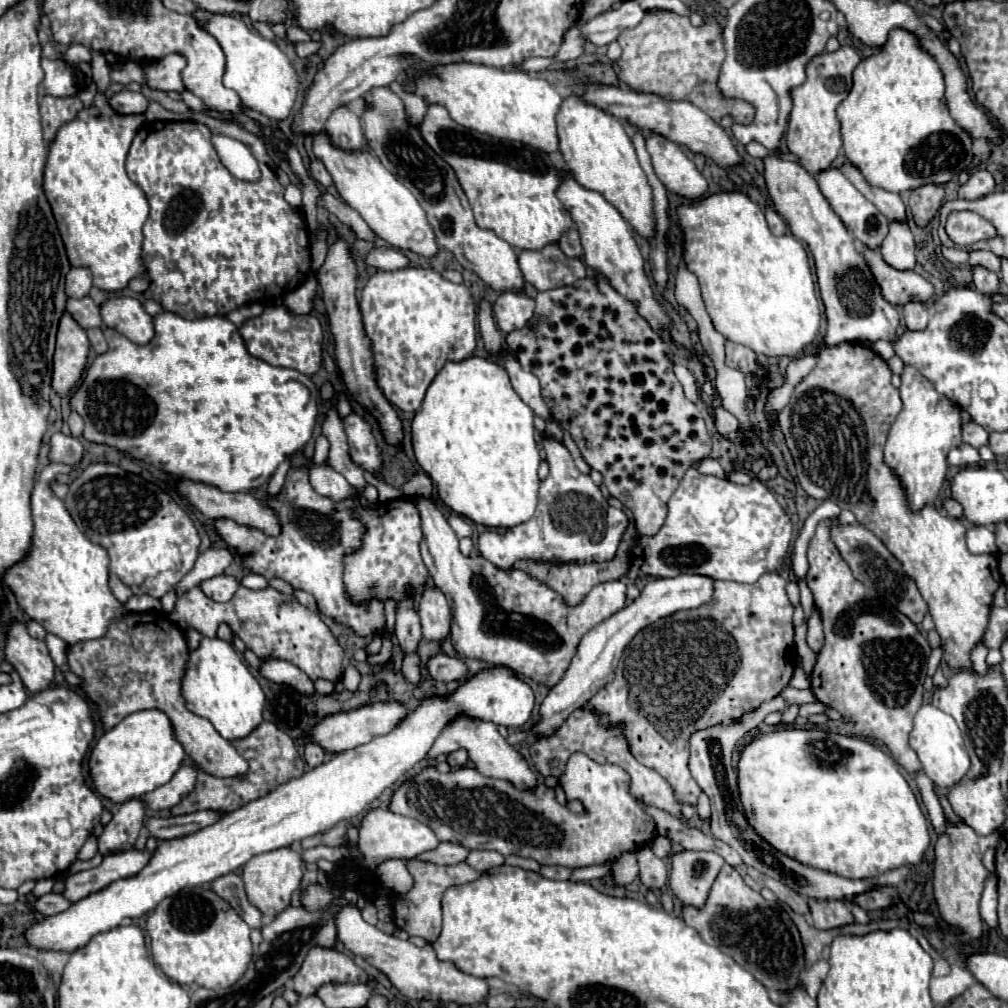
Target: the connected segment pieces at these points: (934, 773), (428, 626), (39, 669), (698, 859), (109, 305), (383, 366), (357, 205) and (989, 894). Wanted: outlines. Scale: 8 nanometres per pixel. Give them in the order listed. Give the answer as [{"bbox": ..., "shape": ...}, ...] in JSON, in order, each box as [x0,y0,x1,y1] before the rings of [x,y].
[{"bbox":[909,704,971,788],"shape":[[[923,704],[919,708],[919,712],[915,714],[913,730],[909,736],[909,746],[917,752],[921,764],[923,764],[923,772],[939,788],[951,788],[953,784],[961,782],[961,776],[965,776],[965,772],[969,770],[971,760],[969,760],[967,748],[963,744],[961,730],[957,728],[955,720],[949,714],[935,708],[933,704]]]},{"bbox":[419,588,451,642],"shape":[[[425,588],[419,602],[419,616],[423,626],[423,636],[433,642],[441,642],[449,636],[451,628],[451,610],[437,588]]]},{"bbox":[5,622,55,694],"shape":[[[15,622],[11,626],[5,656],[13,664],[31,694],[43,692],[51,686],[55,676],[55,664],[49,656],[45,642],[31,638],[27,634],[25,624]]]},{"bbox":[669,850,725,908],"shape":[[[683,850],[671,858],[669,886],[685,906],[701,908],[723,864],[725,860],[715,852]]]},{"bbox":[101,296,155,344],"shape":[[[113,296],[101,306],[101,318],[107,328],[117,330],[135,344],[149,344],[155,336],[153,316],[131,296]]]},{"bbox":[359,268,477,412],"shape":[[[403,268],[395,272],[375,272],[365,284],[359,300],[363,328],[371,340],[377,384],[385,398],[403,412],[417,412],[433,378],[447,362],[461,362],[473,356],[477,344],[477,312],[469,290],[453,284],[429,268]]]},{"bbox":[313,134,439,258],"shape":[[[325,134],[313,136],[313,152],[333,176],[341,198],[363,216],[363,220],[375,230],[379,238],[397,250],[409,250],[425,258],[439,254],[439,244],[433,226],[425,216],[425,210],[417,204],[417,198],[377,160],[377,156],[369,154],[367,148],[361,152],[343,152],[335,148]]]},{"bbox":[981,874,997,928],"shape":[[[993,874],[987,878],[981,896],[981,918],[989,928],[997,928],[997,882]]]}]

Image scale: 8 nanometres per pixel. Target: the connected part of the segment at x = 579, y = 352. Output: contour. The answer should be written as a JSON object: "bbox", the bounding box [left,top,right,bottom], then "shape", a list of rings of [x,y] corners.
{"bbox":[507,276,711,536],"shape":[[[603,276],[583,278],[571,286],[539,292],[535,302],[535,316],[521,330],[507,336],[509,350],[521,362],[523,370],[539,378],[541,394],[551,414],[571,432],[585,462],[603,474],[609,494],[633,510],[639,534],[655,536],[665,524],[667,500],[679,486],[683,474],[711,452],[703,416],[685,398],[683,386],[671,370],[669,346],[637,314],[635,304],[611,288]]]}

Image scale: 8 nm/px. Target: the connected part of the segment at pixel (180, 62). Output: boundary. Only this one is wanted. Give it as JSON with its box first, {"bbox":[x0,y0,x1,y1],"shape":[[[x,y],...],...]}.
{"bbox":[145,54,187,92],"shape":[[[169,54],[165,58],[161,58],[159,62],[151,64],[145,68],[147,74],[147,82],[151,88],[159,88],[163,92],[175,90],[175,92],[183,92],[183,80],[181,80],[181,70],[185,68],[187,60],[181,54]]]}

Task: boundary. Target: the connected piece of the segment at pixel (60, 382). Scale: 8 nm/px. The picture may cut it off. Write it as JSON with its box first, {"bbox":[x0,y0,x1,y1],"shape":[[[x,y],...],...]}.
{"bbox":[53,314,89,396],"shape":[[[63,314],[57,330],[57,350],[53,358],[53,390],[59,396],[69,396],[81,382],[89,356],[89,338],[85,330]]]}

